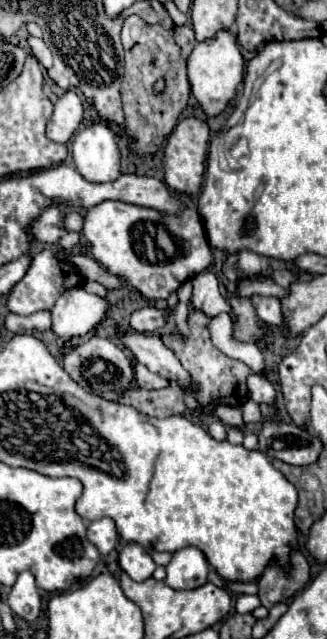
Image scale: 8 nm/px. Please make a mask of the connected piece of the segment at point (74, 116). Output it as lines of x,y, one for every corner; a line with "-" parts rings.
72,90
64,92
54,104
54,114
48,120
48,128
46,128
48,138
60,144
68,144
72,134
78,130
82,122
82,114
84,114
84,108
78,94

